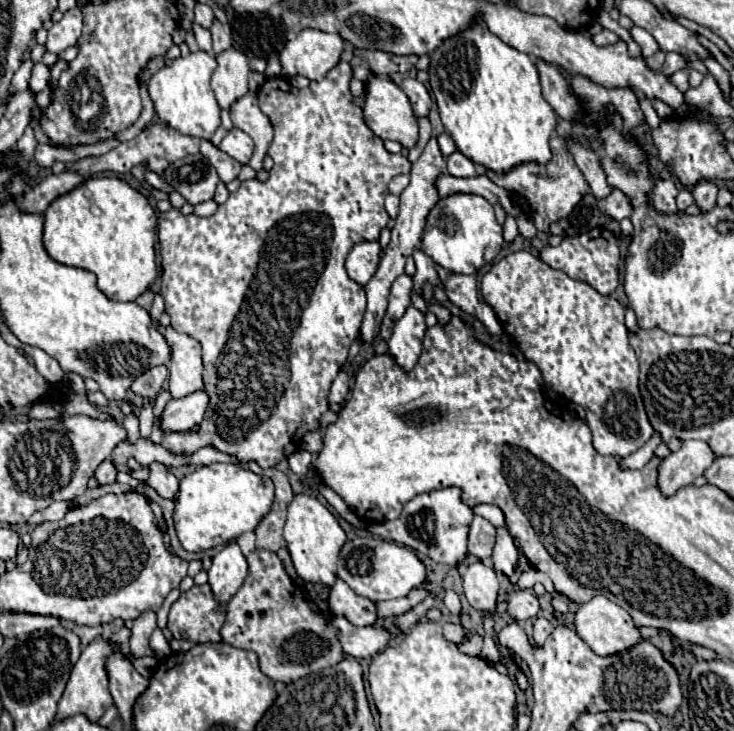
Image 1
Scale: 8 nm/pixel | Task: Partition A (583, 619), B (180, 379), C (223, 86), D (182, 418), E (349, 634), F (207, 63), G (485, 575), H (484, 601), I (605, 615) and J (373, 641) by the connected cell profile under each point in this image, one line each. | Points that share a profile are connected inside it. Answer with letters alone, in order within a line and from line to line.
A I
B
C
D
E J
F
G H

